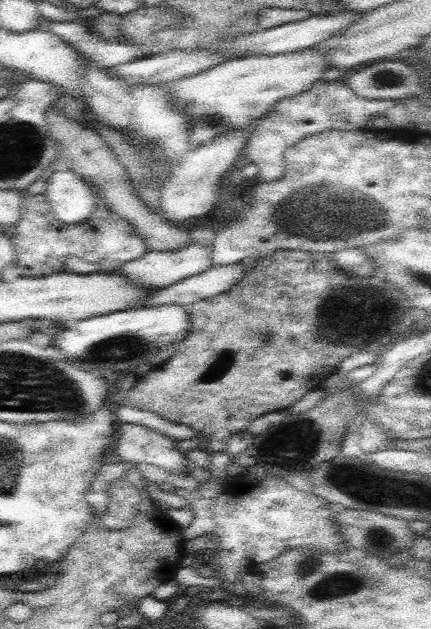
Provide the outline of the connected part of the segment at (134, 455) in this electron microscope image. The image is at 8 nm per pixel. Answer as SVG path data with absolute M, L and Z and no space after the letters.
M122 424L118 430L119 437L115 441L115 454L119 457L119 460L132 462L133 464L135 462L145 462L159 466L169 472L188 474L187 467L185 467L185 455L177 450L177 440L174 438L169 438L169 436L165 436L160 432L149 430L137 424Z

